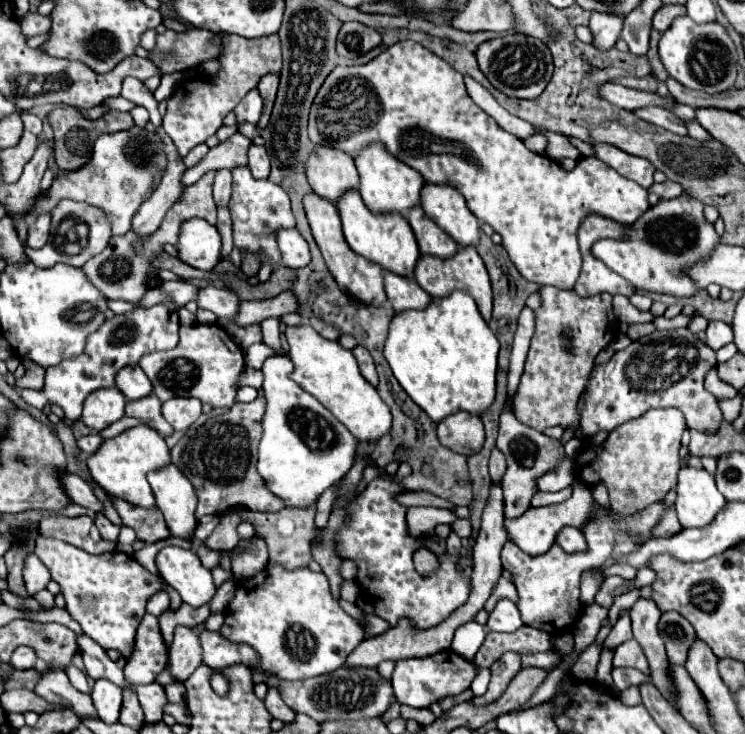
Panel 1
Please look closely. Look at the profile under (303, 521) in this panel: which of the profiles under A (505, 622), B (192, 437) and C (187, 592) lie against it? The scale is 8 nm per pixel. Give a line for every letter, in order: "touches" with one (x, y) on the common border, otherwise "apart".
A: apart
B: touches (266, 512)
C: apart

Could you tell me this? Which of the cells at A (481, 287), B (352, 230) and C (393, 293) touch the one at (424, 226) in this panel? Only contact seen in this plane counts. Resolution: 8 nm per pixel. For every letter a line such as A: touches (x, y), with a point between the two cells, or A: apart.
A: touches (440, 258)
B: touches (413, 234)
C: apart

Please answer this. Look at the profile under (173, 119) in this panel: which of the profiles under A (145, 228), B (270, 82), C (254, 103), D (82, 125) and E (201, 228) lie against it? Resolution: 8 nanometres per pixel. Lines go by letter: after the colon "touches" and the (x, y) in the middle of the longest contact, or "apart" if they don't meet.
A: touches (177, 150)
B: touches (266, 74)
C: touches (243, 97)
D: apart
E: apart

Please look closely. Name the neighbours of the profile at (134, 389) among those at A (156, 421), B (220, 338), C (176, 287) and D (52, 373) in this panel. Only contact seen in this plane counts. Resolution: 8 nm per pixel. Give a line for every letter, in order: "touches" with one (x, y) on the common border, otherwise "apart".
A: touches (140, 398)
B: touches (147, 377)
C: apart
D: touches (122, 368)

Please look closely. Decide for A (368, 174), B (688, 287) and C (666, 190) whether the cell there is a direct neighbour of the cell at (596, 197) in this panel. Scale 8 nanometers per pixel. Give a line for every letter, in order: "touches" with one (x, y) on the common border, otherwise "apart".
A: touches (395, 158)
B: touches (639, 217)
C: touches (647, 198)

